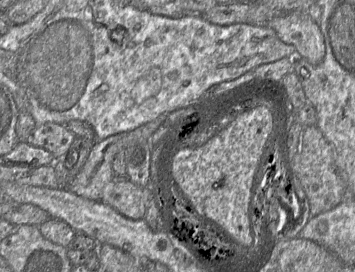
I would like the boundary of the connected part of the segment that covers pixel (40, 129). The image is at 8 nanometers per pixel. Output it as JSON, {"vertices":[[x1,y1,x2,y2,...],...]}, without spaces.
{"vertices":[[48,122,36,125,26,143,44,148,57,158,68,151,75,138,76,135,65,125]]}

